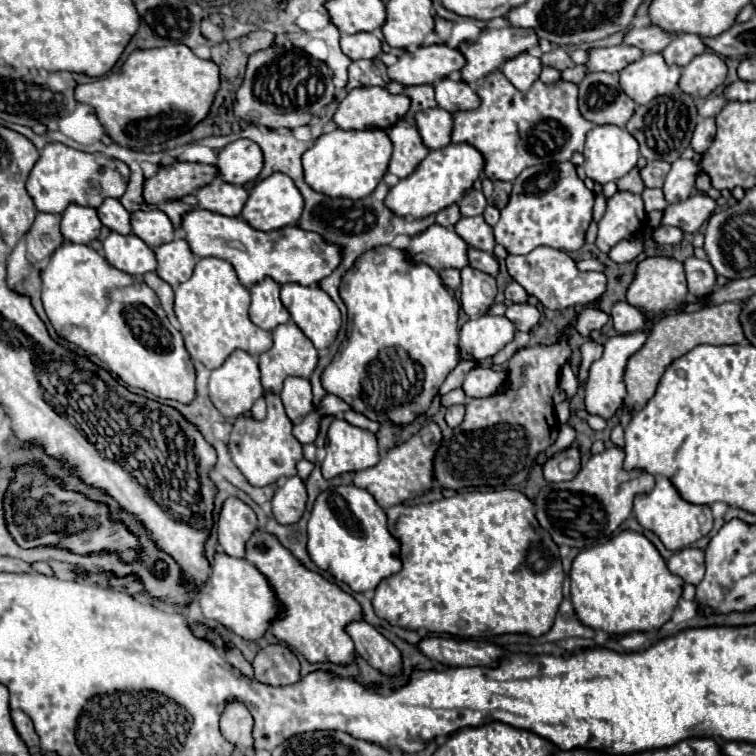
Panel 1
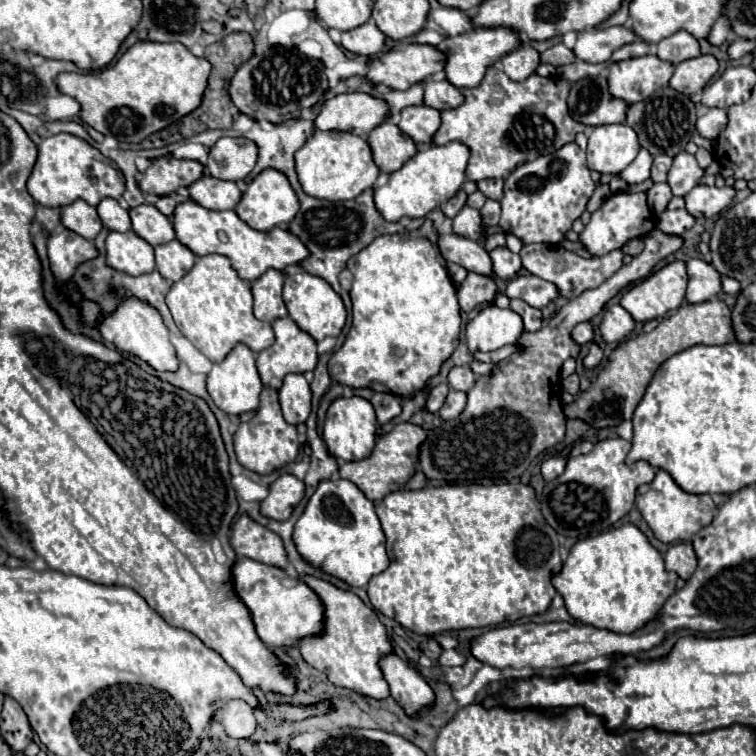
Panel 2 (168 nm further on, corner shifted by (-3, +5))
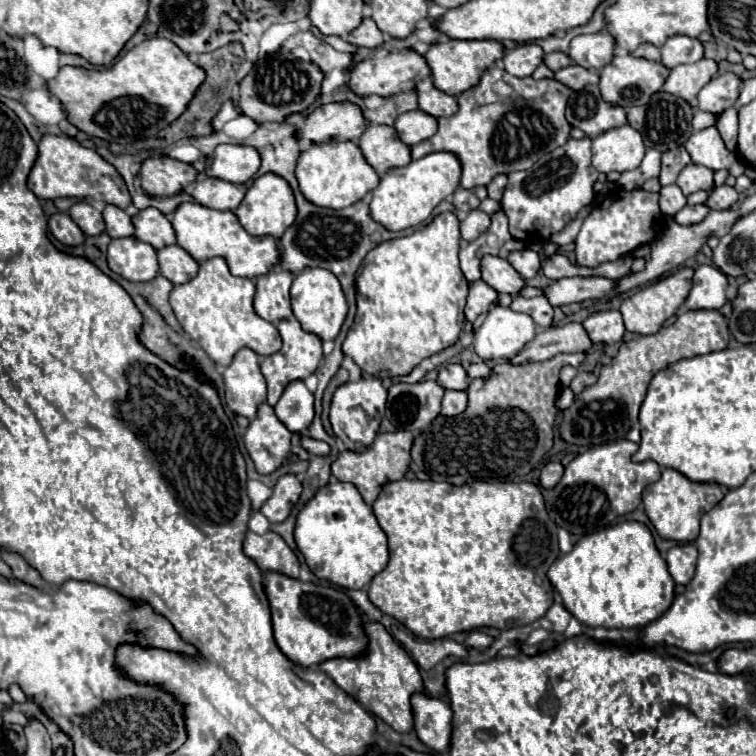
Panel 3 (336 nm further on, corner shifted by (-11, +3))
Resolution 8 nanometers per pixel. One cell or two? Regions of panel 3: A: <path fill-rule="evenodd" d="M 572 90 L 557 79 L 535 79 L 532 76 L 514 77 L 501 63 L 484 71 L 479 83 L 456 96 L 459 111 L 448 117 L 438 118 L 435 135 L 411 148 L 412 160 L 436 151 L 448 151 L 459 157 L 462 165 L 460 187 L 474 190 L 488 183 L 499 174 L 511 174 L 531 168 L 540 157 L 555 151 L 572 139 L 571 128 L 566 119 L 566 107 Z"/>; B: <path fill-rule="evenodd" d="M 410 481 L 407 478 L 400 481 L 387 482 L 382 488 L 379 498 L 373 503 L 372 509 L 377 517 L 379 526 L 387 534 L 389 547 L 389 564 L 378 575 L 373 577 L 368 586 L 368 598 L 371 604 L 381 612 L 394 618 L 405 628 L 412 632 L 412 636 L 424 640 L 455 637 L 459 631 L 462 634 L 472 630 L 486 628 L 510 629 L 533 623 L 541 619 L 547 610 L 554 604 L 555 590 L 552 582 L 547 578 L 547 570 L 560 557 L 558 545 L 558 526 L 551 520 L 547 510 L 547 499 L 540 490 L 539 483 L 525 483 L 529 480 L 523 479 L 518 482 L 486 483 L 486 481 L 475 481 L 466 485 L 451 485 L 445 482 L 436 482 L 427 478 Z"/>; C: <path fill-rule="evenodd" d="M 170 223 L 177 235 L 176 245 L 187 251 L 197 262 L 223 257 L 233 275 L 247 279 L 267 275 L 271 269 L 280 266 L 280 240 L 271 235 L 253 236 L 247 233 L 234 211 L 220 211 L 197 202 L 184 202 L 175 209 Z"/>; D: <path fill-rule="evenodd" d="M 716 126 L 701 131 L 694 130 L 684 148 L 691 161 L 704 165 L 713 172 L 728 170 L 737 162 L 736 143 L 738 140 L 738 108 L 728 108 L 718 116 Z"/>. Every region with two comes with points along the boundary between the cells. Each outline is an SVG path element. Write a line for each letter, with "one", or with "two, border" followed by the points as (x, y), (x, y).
A: one
B: one
C: one
D: two, border (716, 126), (720, 138), (734, 153)

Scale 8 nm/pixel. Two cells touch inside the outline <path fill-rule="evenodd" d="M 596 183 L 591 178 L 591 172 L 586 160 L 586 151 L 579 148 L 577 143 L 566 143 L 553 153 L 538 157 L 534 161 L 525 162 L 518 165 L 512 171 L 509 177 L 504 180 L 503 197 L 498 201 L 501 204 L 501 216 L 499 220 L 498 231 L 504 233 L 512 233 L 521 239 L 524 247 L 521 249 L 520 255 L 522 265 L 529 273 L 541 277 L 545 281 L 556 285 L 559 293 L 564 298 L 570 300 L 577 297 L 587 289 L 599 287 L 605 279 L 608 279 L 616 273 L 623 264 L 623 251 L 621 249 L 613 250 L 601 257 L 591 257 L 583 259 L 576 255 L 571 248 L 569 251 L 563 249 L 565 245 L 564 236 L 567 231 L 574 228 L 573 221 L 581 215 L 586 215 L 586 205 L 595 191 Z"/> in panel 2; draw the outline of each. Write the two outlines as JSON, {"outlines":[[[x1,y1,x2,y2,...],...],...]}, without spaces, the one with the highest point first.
{"outlines":[[[566,143,553,153,538,157,534,161,518,165,509,177,504,180,503,197,498,201,501,204,501,216,498,231,512,233,528,244,563,244,567,231,574,228,573,221,581,215,586,215,586,205,595,191,596,183,591,178,591,172,586,160,586,151,579,148,577,143]],[[528,244,521,249,520,255,522,265,529,273,541,277,545,281,556,285,559,293,564,298,570,300,577,297,587,289,599,287,605,279,608,279,616,273,616,271,623,264,623,251,621,249,613,250,601,257,591,257,590,259,583,259,576,255,571,248,569,251,563,249,563,244]]]}

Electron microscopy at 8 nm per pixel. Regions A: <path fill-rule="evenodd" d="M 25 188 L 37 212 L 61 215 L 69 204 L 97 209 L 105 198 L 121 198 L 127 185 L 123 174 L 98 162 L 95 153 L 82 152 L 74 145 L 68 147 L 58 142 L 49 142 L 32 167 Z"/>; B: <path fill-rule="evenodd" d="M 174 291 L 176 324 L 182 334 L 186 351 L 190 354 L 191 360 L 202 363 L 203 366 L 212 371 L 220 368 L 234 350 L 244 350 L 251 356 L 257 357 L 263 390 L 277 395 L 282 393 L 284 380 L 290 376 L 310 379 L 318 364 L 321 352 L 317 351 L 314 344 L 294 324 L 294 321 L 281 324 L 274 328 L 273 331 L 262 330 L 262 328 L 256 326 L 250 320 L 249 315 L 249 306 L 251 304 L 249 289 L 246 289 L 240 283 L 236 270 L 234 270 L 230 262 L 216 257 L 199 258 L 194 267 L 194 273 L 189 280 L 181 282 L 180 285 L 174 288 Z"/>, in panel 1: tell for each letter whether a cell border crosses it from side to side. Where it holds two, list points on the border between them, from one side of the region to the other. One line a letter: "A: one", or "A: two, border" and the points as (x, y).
A: one
B: two, border (271, 331), (271, 345), (257, 357)

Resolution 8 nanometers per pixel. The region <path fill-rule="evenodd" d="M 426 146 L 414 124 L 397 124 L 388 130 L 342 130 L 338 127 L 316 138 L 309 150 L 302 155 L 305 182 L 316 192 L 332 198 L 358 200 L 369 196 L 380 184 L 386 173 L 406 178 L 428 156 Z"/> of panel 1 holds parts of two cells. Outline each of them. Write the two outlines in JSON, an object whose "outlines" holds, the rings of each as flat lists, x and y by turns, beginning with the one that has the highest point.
{"outlines":[[[397,124,385,131,393,145,388,173,391,172,400,179,406,178,428,156,430,149,424,144,414,124,408,124,407,126]],[[338,127,316,138,309,150,302,155,305,182,316,192,332,196,332,198,351,198,358,200,369,196,388,173,392,158,393,145,388,133,381,128,365,130,342,130]]]}

